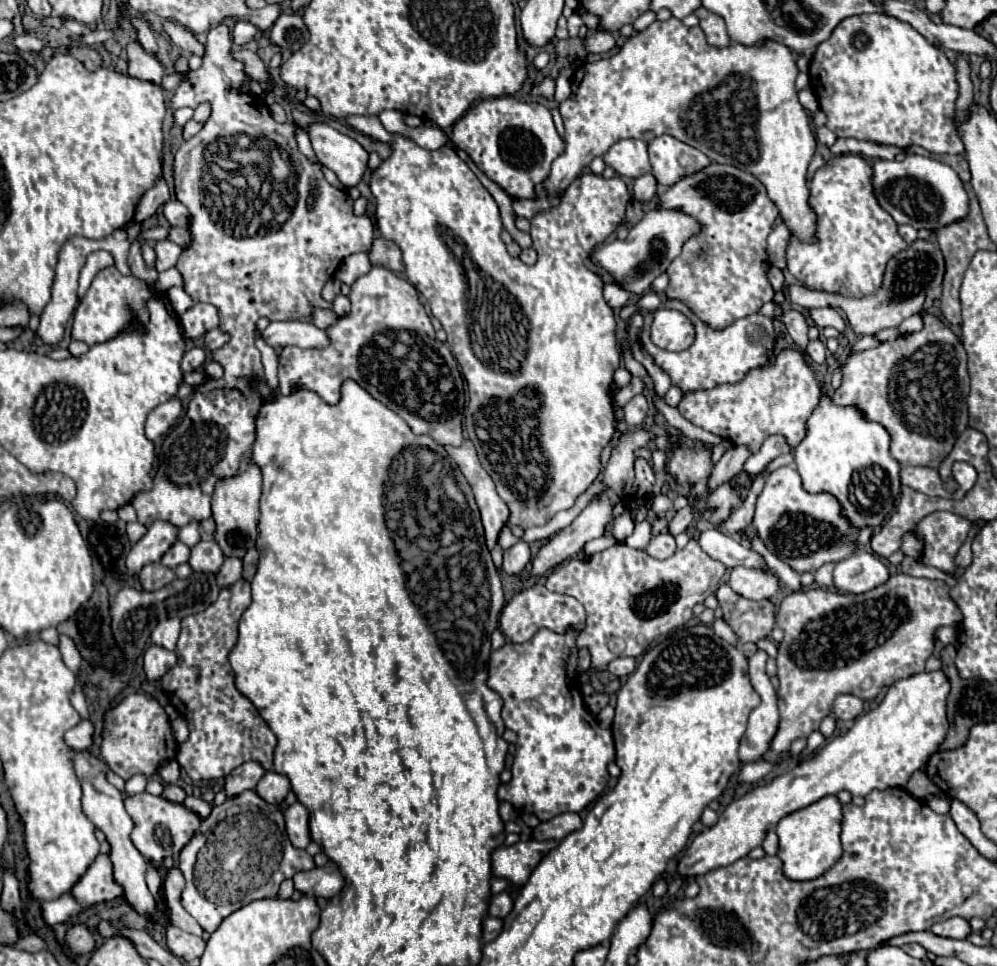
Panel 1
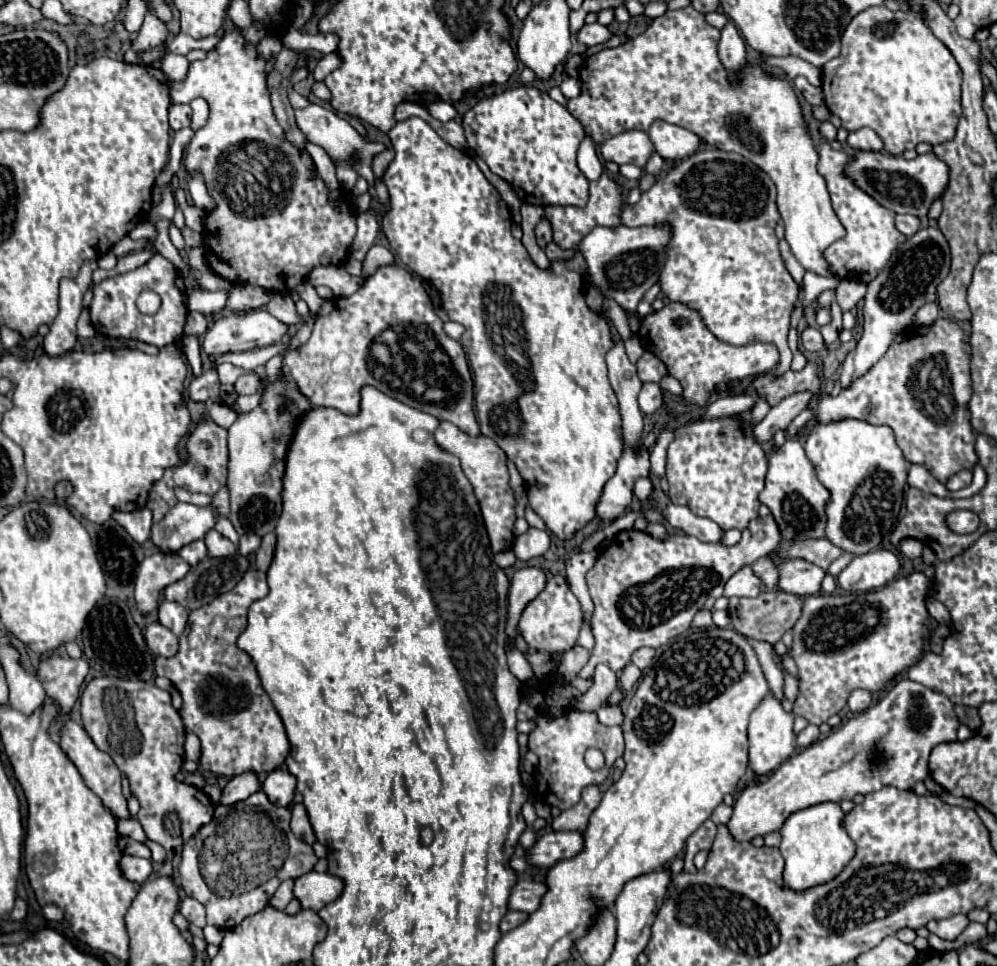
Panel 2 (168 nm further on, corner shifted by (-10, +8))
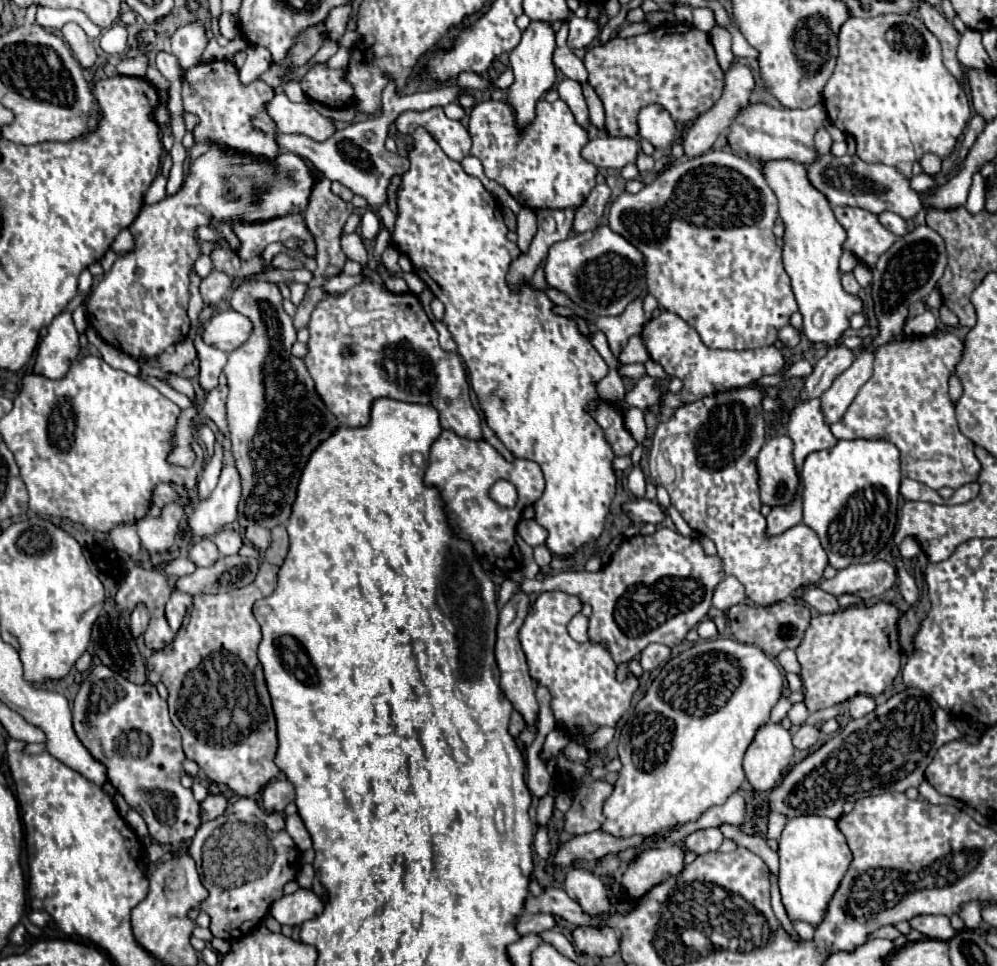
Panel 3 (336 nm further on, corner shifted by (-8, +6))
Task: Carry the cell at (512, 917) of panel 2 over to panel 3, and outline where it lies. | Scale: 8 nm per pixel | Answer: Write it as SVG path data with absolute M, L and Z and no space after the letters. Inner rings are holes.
M523 913L517 921L517 933L527 935L527 933L541 933L547 929L555 927L555 917L553 915L531 915Z

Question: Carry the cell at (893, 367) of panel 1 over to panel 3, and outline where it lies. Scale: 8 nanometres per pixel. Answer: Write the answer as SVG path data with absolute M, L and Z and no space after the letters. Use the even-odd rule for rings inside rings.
M937 329L923 337L903 337L899 341L879 347L875 355L875 371L871 379L859 389L857 397L841 417L831 425L831 433L837 439L887 439L901 451L901 473L903 477L917 479L931 489L951 487L959 489L965 483L977 481L981 463L973 453L973 443L959 431L955 419L955 405L949 397L949 377L955 375L955 367L965 351L963 341L951 331Z

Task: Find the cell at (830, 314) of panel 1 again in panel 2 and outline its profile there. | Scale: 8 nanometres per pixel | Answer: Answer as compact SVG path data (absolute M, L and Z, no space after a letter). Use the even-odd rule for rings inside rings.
M841 281L837 287L837 303L843 311L851 311L865 297L867 285L861 281Z

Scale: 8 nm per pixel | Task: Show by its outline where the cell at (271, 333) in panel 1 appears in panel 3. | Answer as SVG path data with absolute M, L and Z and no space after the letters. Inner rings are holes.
M225 309L225 311L215 313L205 323L203 341L211 347L231 353L237 347L241 347L249 339L251 333L253 333L253 323L249 317L233 309Z

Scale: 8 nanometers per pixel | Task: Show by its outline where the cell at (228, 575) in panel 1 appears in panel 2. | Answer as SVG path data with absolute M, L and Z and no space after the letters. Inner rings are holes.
M241 535L239 539L239 553L241 555L251 555L259 549L261 545L261 537L255 537L255 535Z

